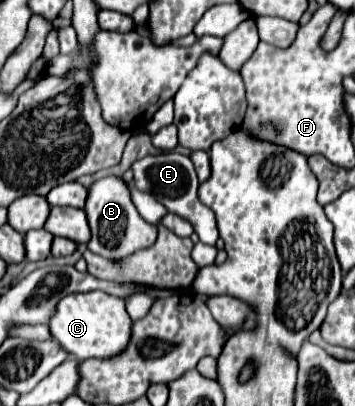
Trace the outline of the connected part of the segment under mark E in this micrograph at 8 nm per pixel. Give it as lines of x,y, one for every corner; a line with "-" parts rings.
158,153
158,155
134,161
132,171
134,171
134,185
140,191
150,193
170,213
176,213
182,219
190,221
204,245
216,245
220,235
214,221
214,213
198,199
198,177
196,177
190,157
180,155
180,153

